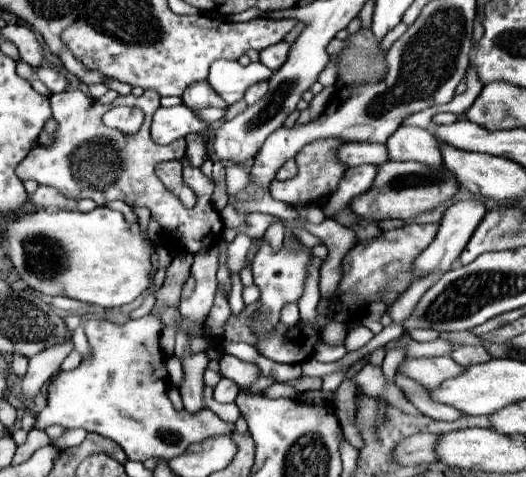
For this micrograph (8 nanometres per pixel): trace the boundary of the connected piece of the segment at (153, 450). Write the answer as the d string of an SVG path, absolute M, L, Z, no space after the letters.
M145 315L135 321L127 321L123 325L113 325L109 321L89 321L85 323L85 333L89 339L91 355L81 361L81 365L73 371L61 371L57 377L49 381L47 387L47 405L35 419L35 429L45 429L51 425L61 425L65 429L83 427L87 431L95 431L103 437L113 439L121 445L131 461L147 461L149 457L163 457L173 459L181 455L191 443L203 441L213 435L231 433L233 425L221 421L211 409L203 409L201 413L185 413L175 411L167 396L169 387L165 357L159 347L159 337L163 333L163 323L153 317Z

